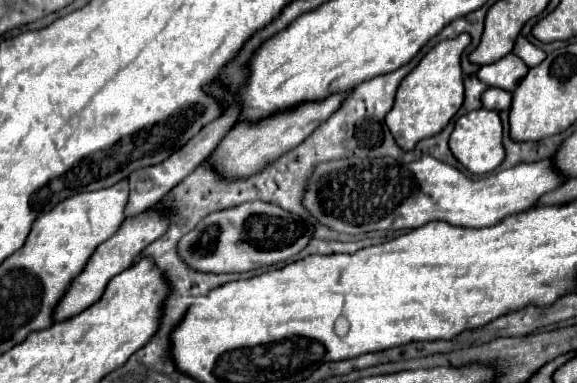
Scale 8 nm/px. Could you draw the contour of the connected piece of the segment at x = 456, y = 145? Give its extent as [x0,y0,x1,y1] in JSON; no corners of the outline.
[450,108,506,176]

